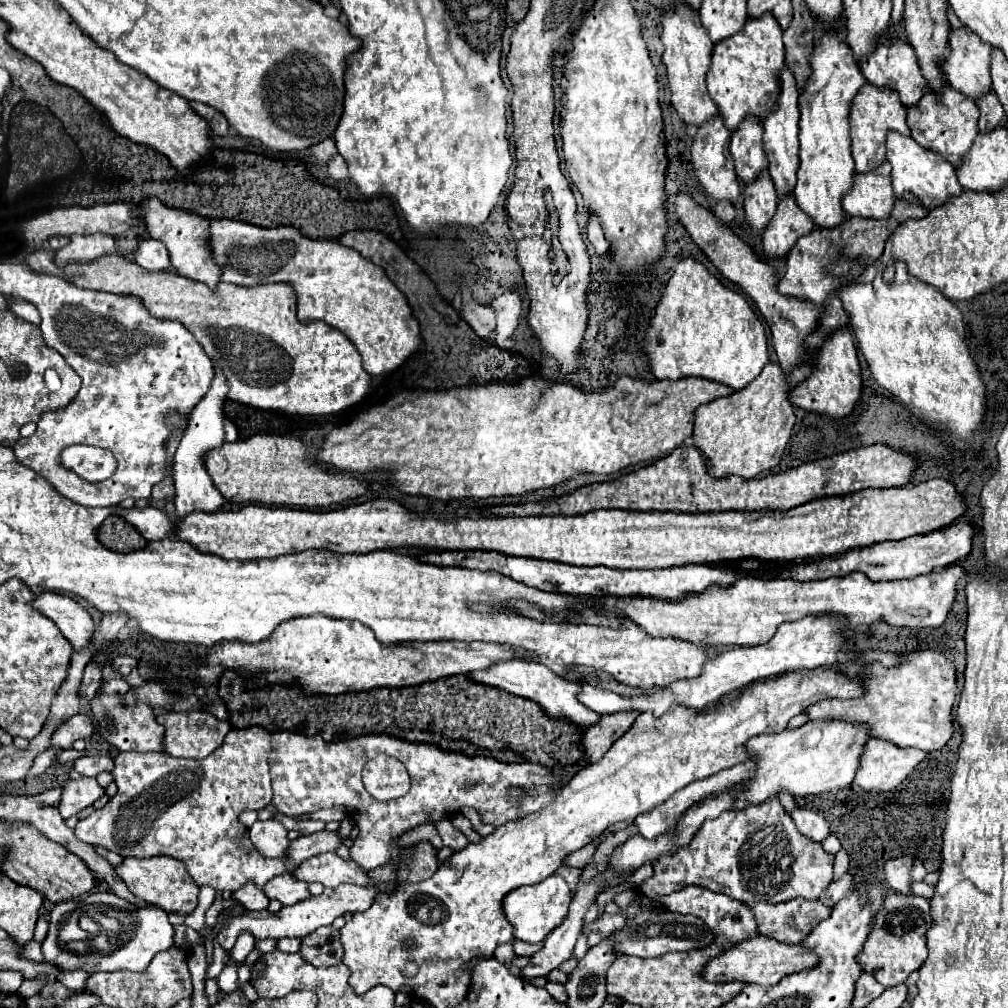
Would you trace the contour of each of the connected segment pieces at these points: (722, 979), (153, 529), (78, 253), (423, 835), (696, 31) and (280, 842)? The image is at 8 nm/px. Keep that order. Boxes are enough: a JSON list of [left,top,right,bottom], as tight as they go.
[[702,937,816,987],[116,507,174,541],[54,233,114,265],[396,824,443,850],[662,3,718,127],[250,819,288,857]]

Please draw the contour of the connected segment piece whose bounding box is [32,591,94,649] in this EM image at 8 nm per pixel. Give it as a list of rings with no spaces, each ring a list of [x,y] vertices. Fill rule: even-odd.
[[[42,591],[34,595],[32,607],[54,621],[74,649],[82,649],[82,645],[90,641],[90,635],[94,633],[94,623],[86,609],[82,609],[74,599],[52,591]]]

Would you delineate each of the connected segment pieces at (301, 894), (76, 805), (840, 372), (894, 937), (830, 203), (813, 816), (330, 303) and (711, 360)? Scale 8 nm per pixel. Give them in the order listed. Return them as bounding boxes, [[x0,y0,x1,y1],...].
[[264,873,310,905],[60,777,104,819],[790,329,862,419],[858,895,932,987],[794,33,866,229],[790,809,830,841],[210,219,422,375],[644,257,768,389]]

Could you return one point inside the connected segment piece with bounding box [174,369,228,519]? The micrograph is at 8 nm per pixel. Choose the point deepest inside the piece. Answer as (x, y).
(197, 493)

